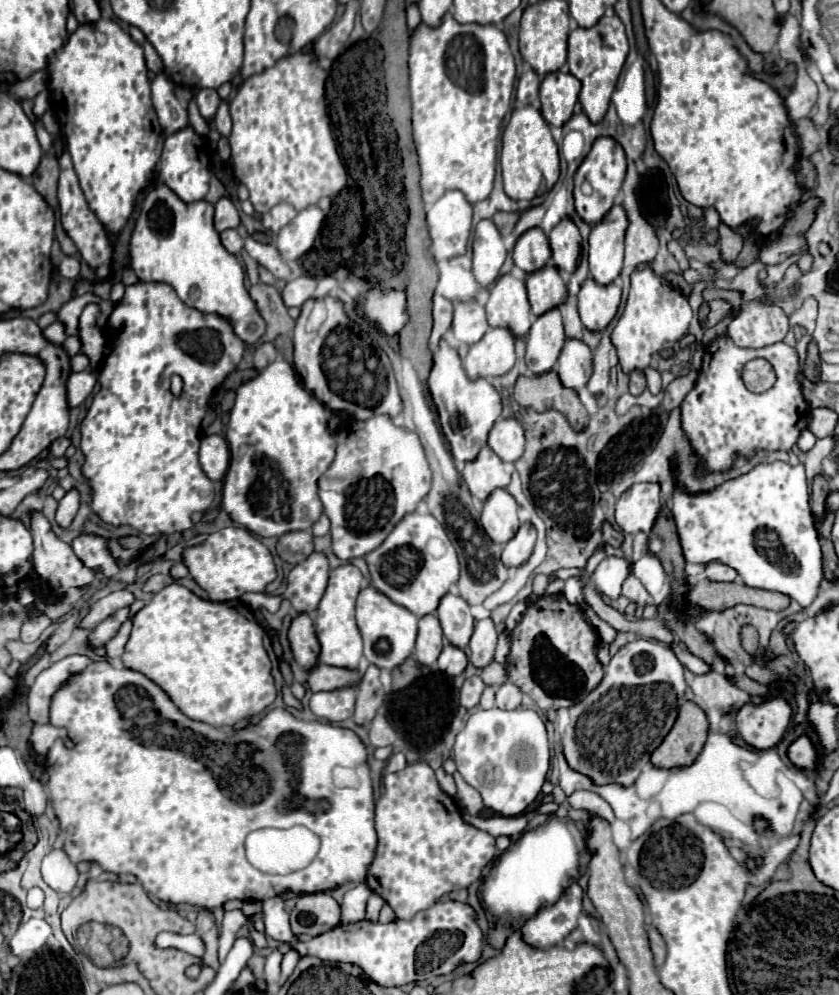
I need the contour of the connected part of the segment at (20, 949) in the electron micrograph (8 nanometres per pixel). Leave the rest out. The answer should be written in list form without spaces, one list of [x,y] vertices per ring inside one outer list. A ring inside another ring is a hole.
[[[33,918],[25,922],[25,926],[19,926],[19,930],[15,932],[11,940],[11,952],[17,956],[35,952],[45,946],[49,936],[51,936],[51,926],[41,918]]]

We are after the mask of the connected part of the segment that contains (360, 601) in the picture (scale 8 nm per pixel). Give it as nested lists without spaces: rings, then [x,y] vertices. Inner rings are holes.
[[[367,586],[357,596],[357,610],[355,610],[357,626],[361,630],[363,642],[365,642],[365,658],[369,664],[375,664],[377,668],[393,670],[397,668],[405,658],[413,654],[415,638],[417,638],[417,620],[415,614],[411,614],[407,608],[391,602],[385,594],[379,594],[373,586]]]

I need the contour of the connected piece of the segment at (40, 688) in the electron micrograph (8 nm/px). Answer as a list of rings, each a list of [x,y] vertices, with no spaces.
[[[67,656],[51,664],[47,670],[43,670],[29,688],[29,696],[27,696],[29,718],[37,724],[47,724],[53,694],[59,688],[63,688],[71,676],[81,674],[89,666],[89,662],[91,660],[87,656]]]

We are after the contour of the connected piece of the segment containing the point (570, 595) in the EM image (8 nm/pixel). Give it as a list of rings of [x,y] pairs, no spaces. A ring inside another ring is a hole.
[[[573,576],[569,580],[565,580],[565,598],[567,602],[571,604],[585,604],[585,598],[583,598],[583,576]]]

